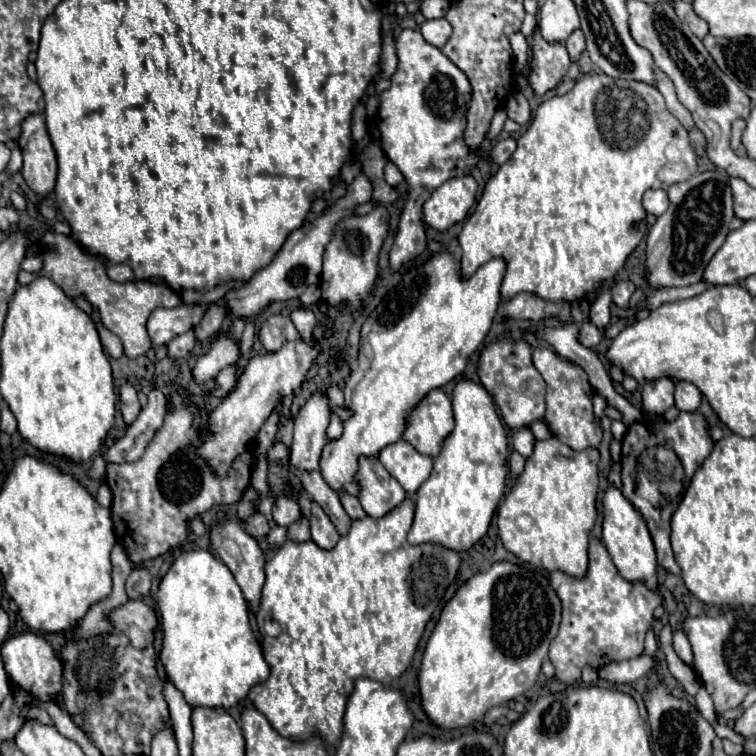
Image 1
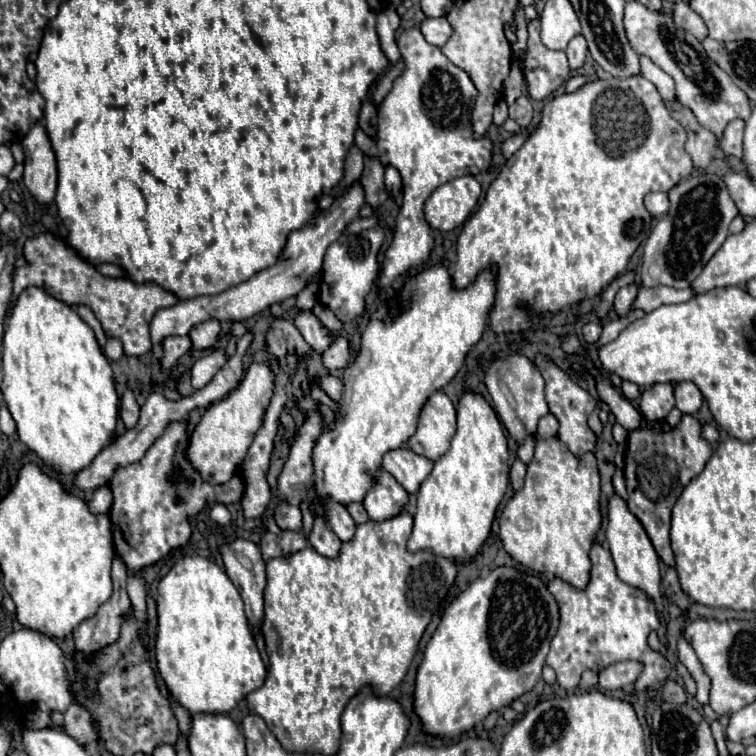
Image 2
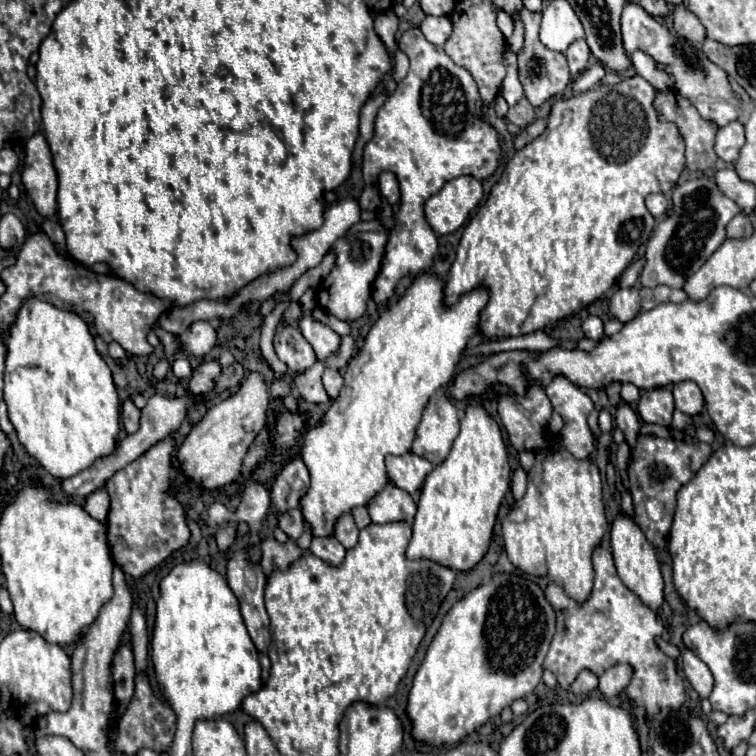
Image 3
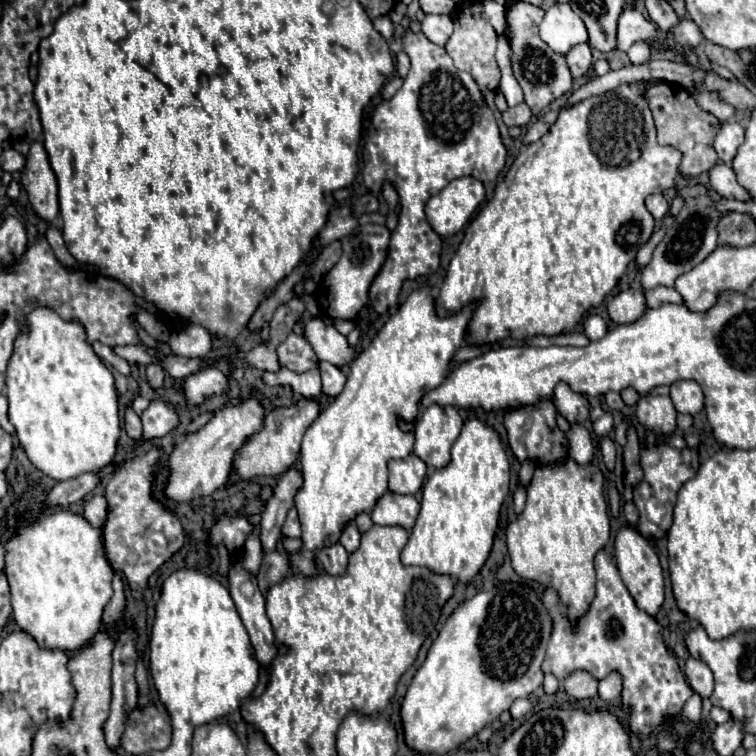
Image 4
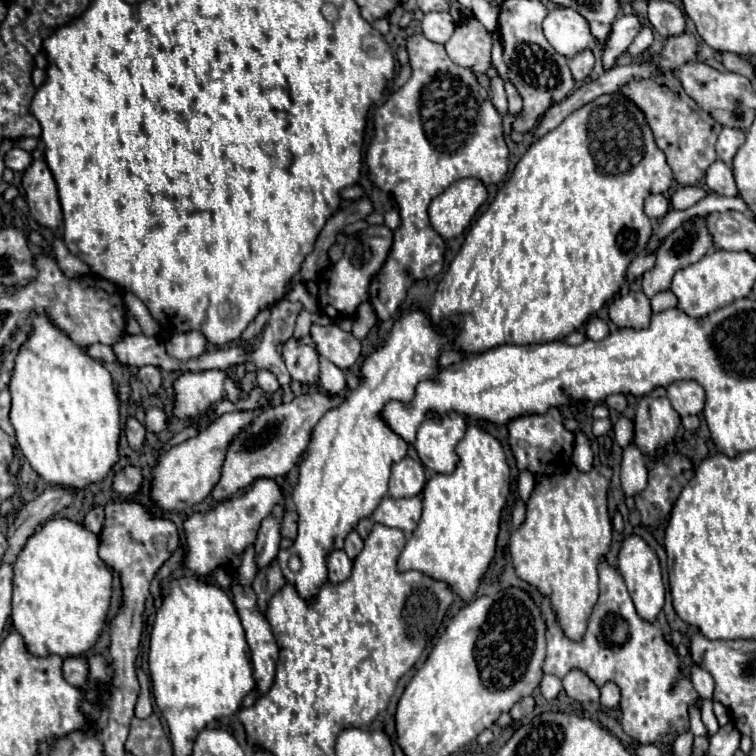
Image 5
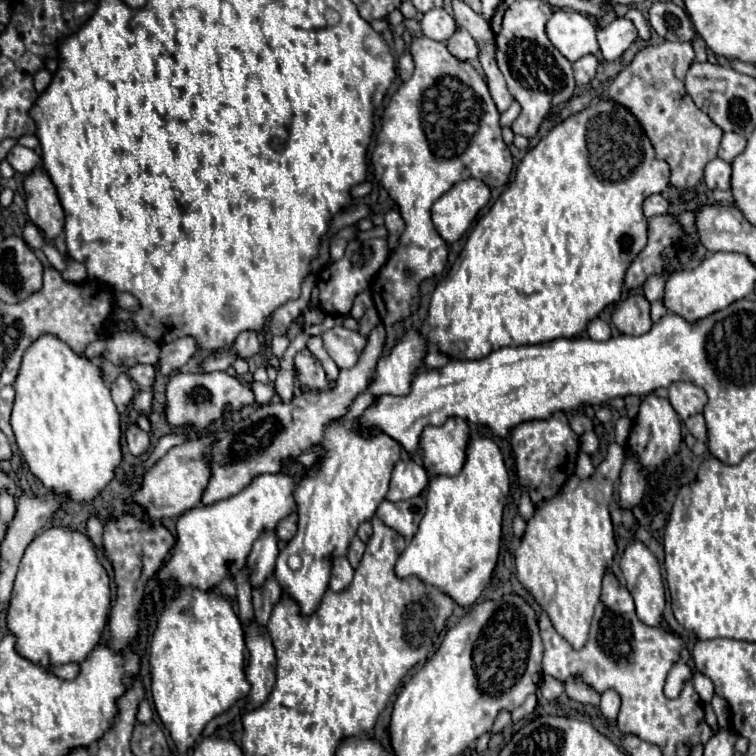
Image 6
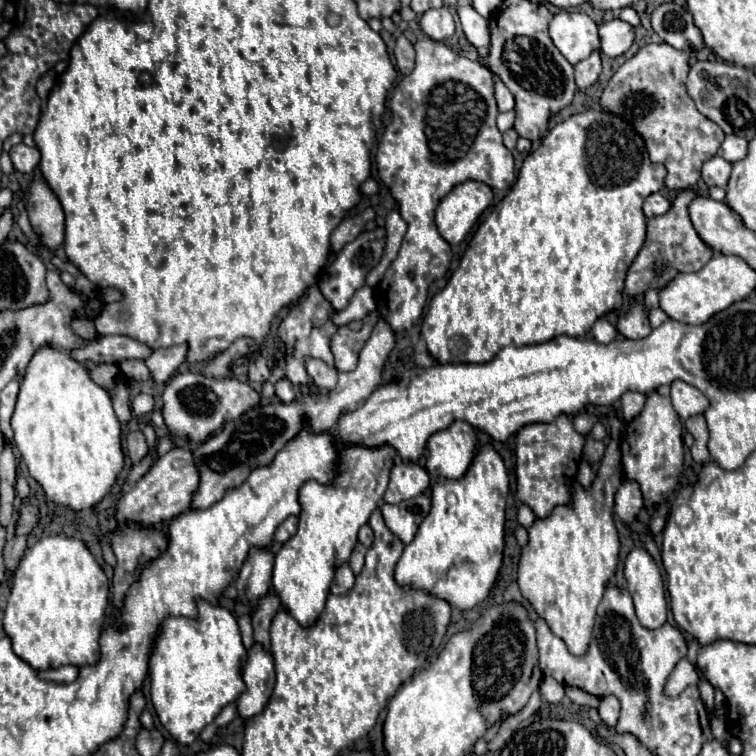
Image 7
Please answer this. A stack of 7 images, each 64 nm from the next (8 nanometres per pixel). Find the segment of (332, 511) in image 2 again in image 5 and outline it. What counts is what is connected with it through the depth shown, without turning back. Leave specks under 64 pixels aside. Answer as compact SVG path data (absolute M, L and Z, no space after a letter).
M350 532L344 544L344 552L348 554L350 560L354 560L362 552L362 546L364 546L364 540L358 536L358 532Z

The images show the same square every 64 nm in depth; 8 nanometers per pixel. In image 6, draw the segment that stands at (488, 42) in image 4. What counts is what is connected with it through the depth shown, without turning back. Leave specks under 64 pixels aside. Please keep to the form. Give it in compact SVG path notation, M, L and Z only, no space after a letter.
M464 28L456 30L446 46L458 60L474 60L474 58L478 58L478 46L476 46L474 38Z

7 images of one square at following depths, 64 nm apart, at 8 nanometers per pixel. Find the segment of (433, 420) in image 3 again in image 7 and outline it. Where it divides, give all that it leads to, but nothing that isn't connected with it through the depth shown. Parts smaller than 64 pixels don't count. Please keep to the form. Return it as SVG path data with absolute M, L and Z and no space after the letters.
M454 422L450 428L440 430L428 438L428 456L426 470L432 474L440 474L450 480L458 480L468 472L468 464L472 464L472 456L478 452L478 436L468 422Z

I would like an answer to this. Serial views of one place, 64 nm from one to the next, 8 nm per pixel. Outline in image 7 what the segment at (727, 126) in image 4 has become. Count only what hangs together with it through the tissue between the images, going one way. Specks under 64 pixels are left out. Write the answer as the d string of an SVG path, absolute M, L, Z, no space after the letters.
M726 136L726 140L722 142L720 146L720 152L718 152L724 160L728 160L730 164L742 160L746 154L748 154L748 142L740 136Z

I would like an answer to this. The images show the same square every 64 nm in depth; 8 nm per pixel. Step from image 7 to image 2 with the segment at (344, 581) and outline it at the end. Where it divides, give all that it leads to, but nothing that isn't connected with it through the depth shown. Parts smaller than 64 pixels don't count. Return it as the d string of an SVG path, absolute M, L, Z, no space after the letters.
M316 518L314 520L314 528L312 528L312 534L310 534L310 546L326 556L326 558L338 558L340 554L340 548L342 548L342 542L340 538L326 526L326 522L322 518Z

